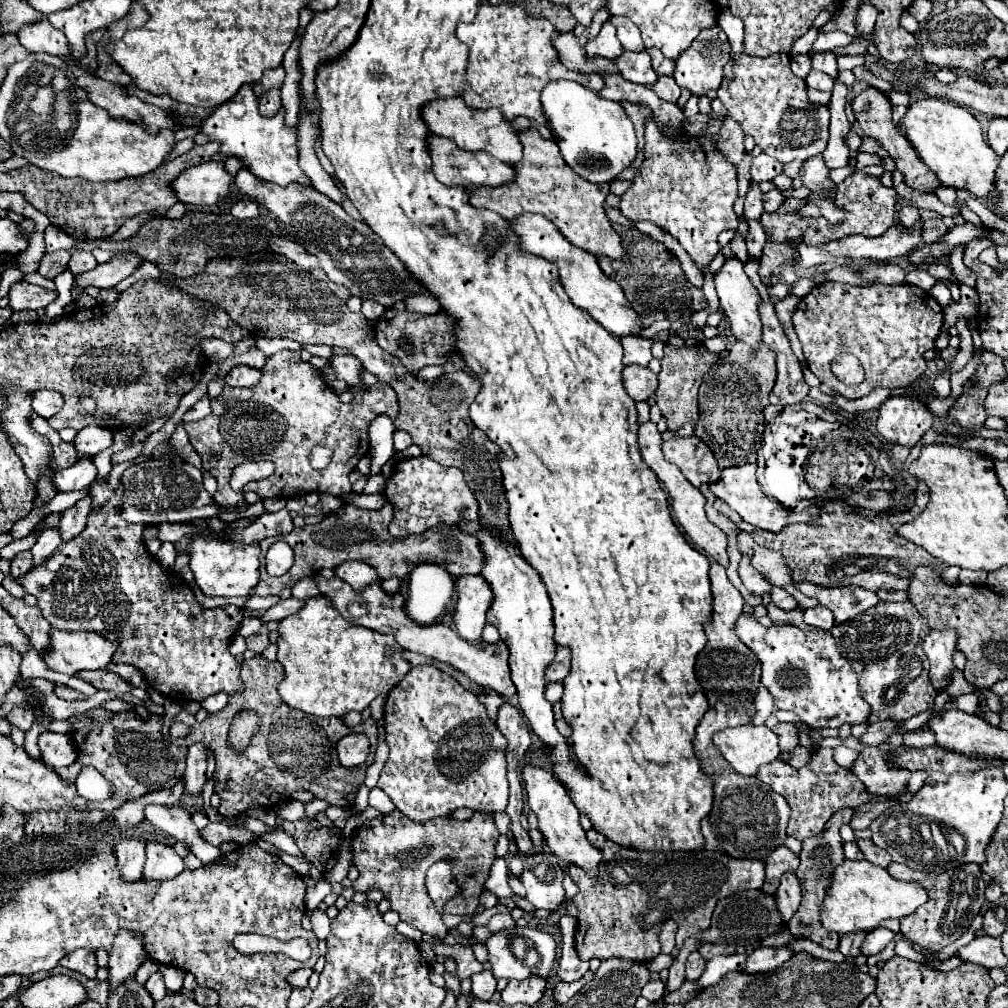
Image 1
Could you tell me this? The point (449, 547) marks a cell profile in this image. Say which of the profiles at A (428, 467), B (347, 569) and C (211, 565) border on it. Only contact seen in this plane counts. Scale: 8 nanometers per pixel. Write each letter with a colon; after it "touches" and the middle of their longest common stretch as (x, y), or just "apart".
A: touches (412, 533)
B: touches (362, 562)
C: touches (259, 575)

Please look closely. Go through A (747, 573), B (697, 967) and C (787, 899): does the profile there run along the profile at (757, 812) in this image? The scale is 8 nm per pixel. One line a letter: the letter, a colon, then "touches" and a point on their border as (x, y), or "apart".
A: apart
B: apart
C: apart

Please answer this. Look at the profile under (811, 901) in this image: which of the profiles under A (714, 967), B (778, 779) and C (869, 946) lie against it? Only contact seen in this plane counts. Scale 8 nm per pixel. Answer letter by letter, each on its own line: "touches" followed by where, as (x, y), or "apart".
A: apart
B: touches (827, 822)
C: apart

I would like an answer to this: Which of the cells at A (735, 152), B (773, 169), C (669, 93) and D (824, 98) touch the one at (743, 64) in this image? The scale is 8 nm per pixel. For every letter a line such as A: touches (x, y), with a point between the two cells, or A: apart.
A: touches (737, 123)
B: touches (772, 158)
C: apart
D: touches (813, 101)

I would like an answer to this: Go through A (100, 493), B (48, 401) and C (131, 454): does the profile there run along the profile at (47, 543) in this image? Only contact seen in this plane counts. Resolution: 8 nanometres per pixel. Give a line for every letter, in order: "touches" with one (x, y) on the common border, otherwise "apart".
A: apart
B: apart
C: apart

